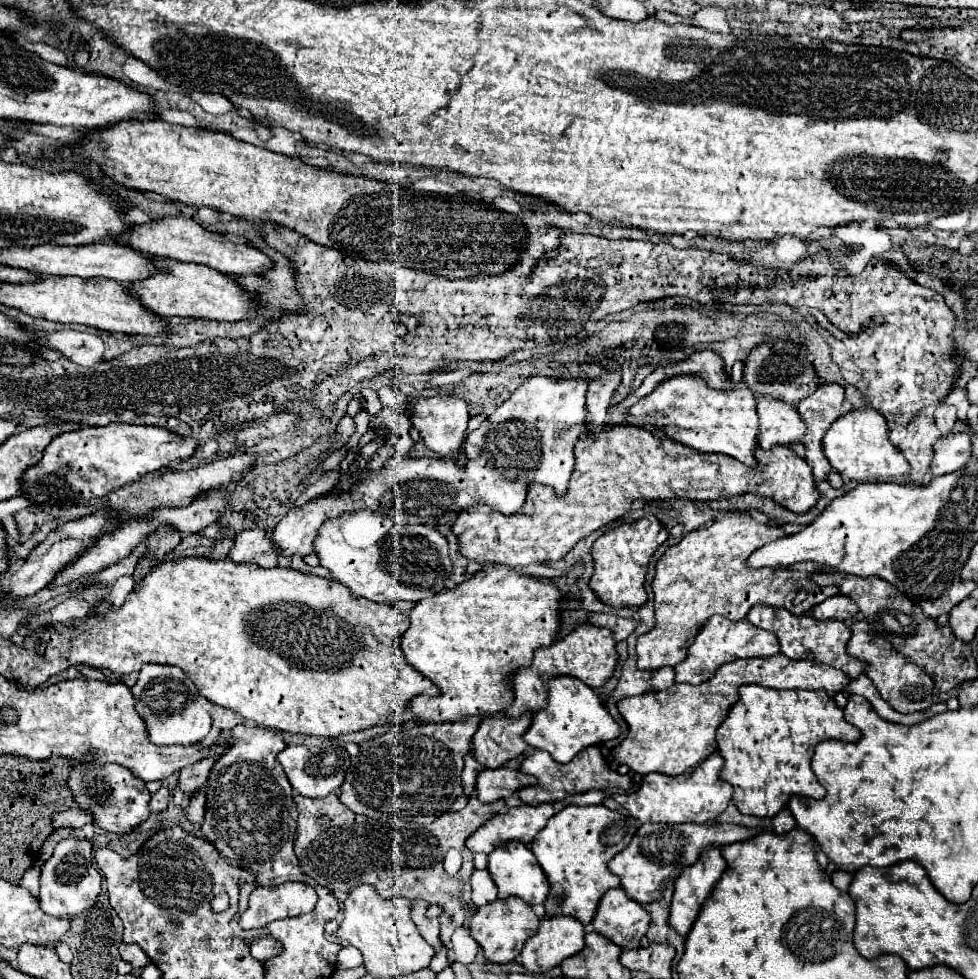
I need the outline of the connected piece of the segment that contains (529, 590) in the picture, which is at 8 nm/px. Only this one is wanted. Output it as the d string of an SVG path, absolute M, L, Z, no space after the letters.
M483 565L483 569L479 573L475 573L473 577L469 577L467 581L463 581L461 585L457 585L455 589L443 589L441 593L437 593L435 597L429 597L425 601L419 601L415 603L415 607L411 609L409 613L409 629L403 633L401 637L401 649L409 661L409 665L413 665L421 675L425 675L433 685L437 685L439 689L439 695L437 697L427 697L427 695L417 695L409 701L409 713L413 713L415 719L419 721L459 721L459 719L469 719L469 717L487 717L487 715L497 715L499 711L507 709L511 703L513 703L513 689L509 687L509 681L511 681L511 675L529 665L529 661L533 659L533 651L537 647L547 647L551 645L551 641L555 639L555 631L559 627L559 589L551 583L541 583L539 579L535 577L529 577L525 573L519 573L511 567L503 567L503 565Z

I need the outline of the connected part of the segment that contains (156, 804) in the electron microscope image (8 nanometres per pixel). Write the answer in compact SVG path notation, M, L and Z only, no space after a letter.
M161 787L161 789L151 797L151 801L149 801L151 811L153 811L153 813L163 811L163 809L169 805L169 797L171 797L171 793L169 793L165 787Z

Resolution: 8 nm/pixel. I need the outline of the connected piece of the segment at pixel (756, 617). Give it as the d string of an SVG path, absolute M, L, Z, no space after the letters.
M755 605L747 619L765 631L771 631L777 635L779 645L781 645L781 653L787 655L789 659L805 659L809 653L813 655L813 659L817 663L825 663L831 665L835 669L841 669L847 677L855 679L865 671L865 663L859 659L853 659L847 655L845 651L845 641L849 639L849 627L843 621L835 621L835 619L827 619L827 621L819 621L811 615L793 615L787 609L777 609L777 607L767 607L767 605Z

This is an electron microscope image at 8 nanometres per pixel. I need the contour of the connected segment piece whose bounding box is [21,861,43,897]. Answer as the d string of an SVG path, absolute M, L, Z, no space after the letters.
M37 861L37 865L33 865L33 869L27 869L25 877L21 879L21 885L23 885L33 897L39 895L39 869L41 869L41 863L43 863L43 861Z

